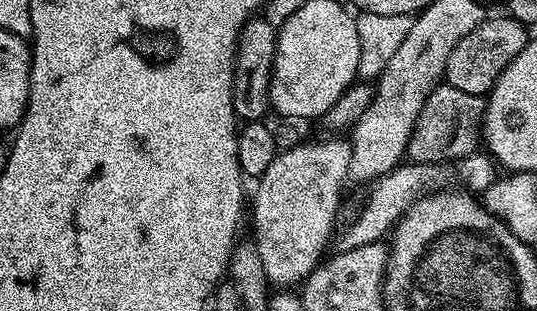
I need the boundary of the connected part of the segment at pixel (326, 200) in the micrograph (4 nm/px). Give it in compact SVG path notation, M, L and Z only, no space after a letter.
M325 138L329 139L317 139L314 143L301 143L298 147L291 148L290 151L282 150L273 158L271 165L267 165L267 169L256 180L257 192L255 192L254 195L252 192L251 195L251 223L253 219L253 236L251 236L251 239L259 253L259 261L263 261L263 273L267 273L270 284L277 289L293 289L304 281L322 262L323 256L326 254L326 252L324 253L325 246L328 245L329 238L333 235L333 222L337 219L337 206L341 203L341 190L344 189L345 183L347 184L347 180L349 179L349 166L351 165L351 153L353 149L348 138Z

